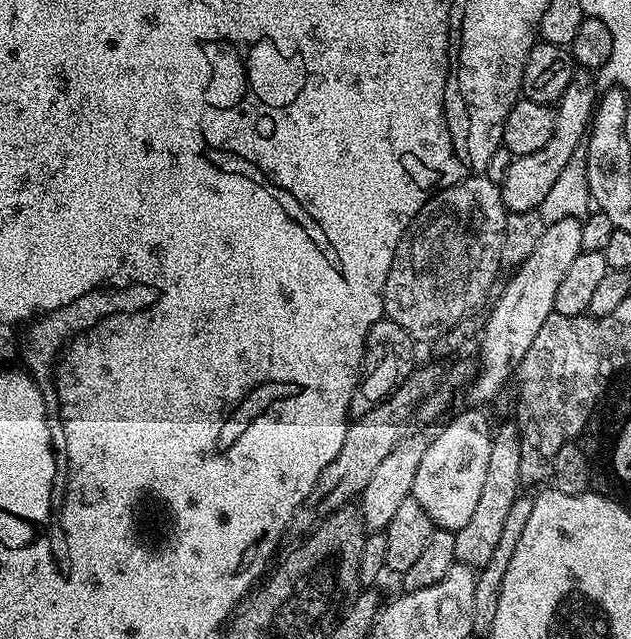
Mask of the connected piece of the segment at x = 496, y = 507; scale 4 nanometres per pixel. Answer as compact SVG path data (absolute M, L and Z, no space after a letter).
M507 420L503 427L496 429L493 434L489 465L485 472L485 484L481 487L481 496L477 500L477 509L469 519L465 528L454 531L456 563L478 568L489 564L489 559L501 541L501 531L505 519L509 517L509 508L513 508L513 500L521 493L521 448L519 447L519 428L514 421Z

